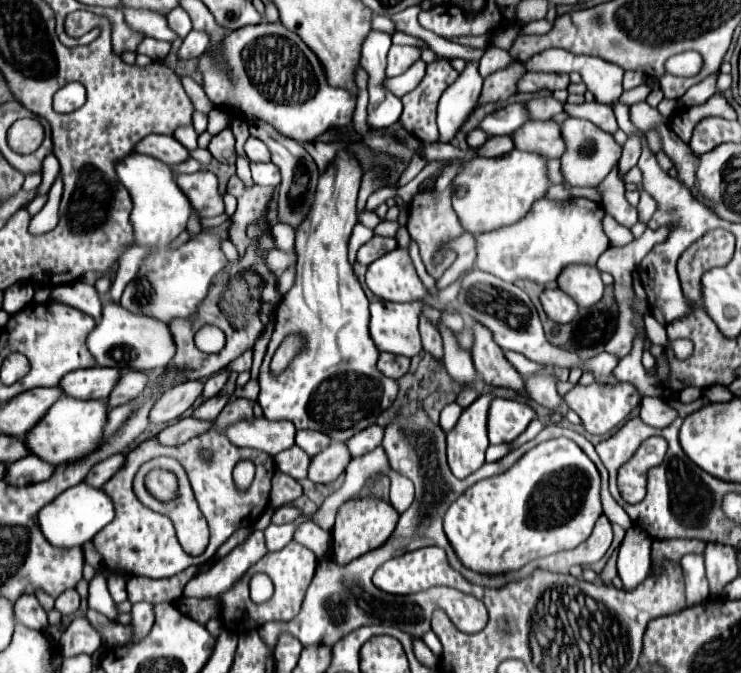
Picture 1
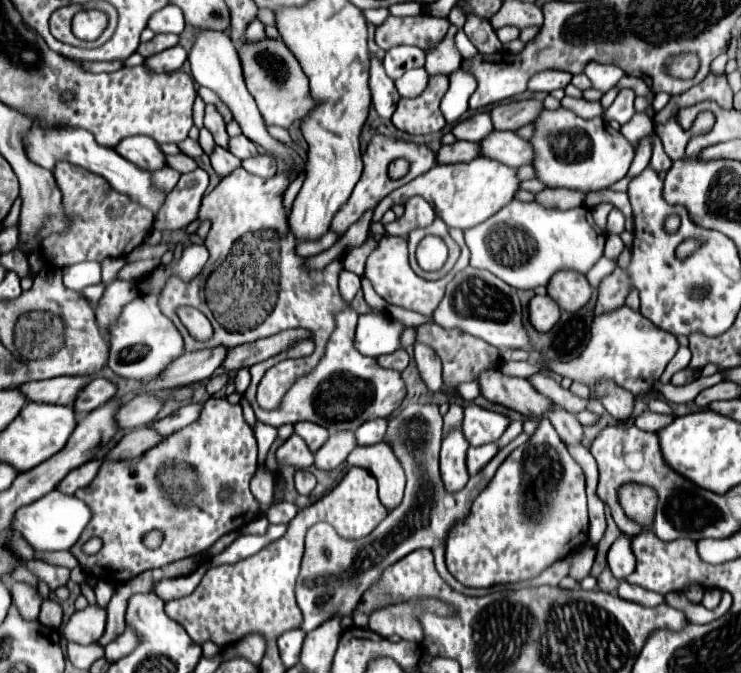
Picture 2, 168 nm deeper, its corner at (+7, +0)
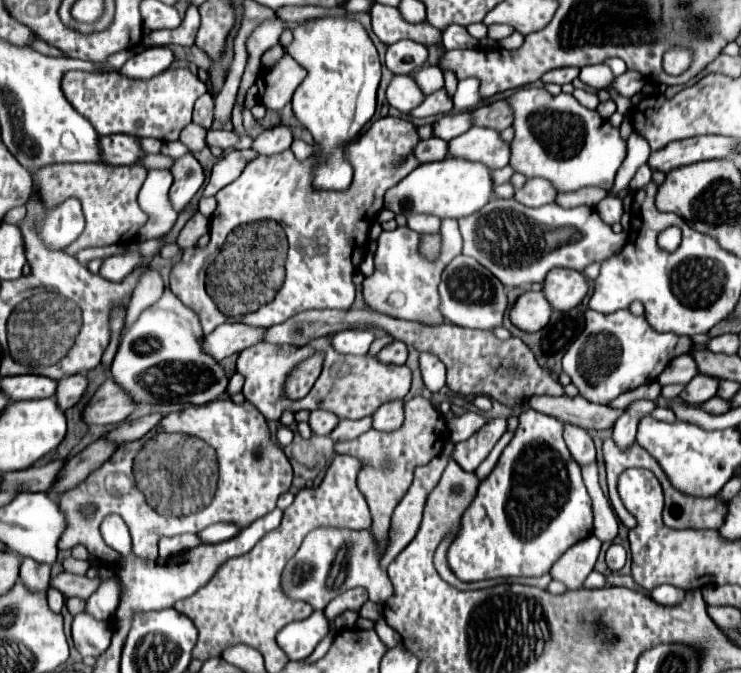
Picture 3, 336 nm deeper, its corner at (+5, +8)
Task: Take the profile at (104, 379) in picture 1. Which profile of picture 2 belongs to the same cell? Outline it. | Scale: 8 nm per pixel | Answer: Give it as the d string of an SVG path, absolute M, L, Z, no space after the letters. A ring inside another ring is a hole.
M56 376L52 380L28 382L20 388L28 402L48 402L48 404L72 404L80 394L80 388L88 382L86 376Z

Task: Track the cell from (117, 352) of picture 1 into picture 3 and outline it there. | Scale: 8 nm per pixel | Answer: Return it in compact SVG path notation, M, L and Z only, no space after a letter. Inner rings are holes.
M170 290L146 308L140 318L130 326L120 340L118 352L110 366L112 380L136 396L138 404L208 404L218 400L226 386L228 376L220 362L202 352L204 332L192 308L186 308Z

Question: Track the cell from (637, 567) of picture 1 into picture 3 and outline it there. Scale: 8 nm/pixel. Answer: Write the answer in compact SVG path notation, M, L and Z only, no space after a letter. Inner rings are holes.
M612 544L606 552L606 564L612 572L618 572L626 564L626 550L620 544Z

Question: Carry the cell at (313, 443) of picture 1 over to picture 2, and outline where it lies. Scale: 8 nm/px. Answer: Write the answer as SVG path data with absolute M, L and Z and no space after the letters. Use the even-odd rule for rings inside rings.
M296 422L294 434L298 434L306 442L310 452L316 452L328 438L328 430L324 430L318 424L310 424L310 422Z

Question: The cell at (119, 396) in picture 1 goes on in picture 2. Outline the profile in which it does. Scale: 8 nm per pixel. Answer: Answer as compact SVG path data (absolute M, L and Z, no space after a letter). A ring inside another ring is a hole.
M94 378L90 380L84 390L80 392L80 396L74 402L74 410L78 414L88 414L92 410L96 410L98 406L106 404L114 394L116 394L116 384L106 380L106 378Z

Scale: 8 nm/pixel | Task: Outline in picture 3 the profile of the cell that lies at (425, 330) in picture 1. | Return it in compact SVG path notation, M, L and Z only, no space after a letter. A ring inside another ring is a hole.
M428 352L420 354L420 370L422 370L424 384L430 392L438 392L446 384L446 368L434 354Z

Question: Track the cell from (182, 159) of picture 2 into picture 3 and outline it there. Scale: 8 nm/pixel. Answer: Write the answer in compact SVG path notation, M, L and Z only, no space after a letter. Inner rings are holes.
M144 154L140 164L146 168L146 170L152 170L152 168L170 168L172 166L172 158L166 158L162 154Z

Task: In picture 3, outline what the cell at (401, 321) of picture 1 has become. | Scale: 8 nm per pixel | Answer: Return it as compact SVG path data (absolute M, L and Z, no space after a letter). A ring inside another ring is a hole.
M354 328L354 330L344 330L344 332L336 332L332 336L332 348L336 348L338 354L366 354L372 340L374 340L374 332L368 328Z

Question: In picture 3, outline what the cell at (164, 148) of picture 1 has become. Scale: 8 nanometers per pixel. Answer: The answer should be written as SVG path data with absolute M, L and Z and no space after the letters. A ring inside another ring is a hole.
M112 134L100 136L98 146L102 148L102 164L108 166L124 166L136 164L140 160L140 146L134 136Z

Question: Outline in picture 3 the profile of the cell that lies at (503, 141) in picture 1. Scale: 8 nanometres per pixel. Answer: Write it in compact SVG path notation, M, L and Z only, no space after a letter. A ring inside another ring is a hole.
M428 138L420 140L414 146L414 156L418 156L418 162L436 162L444 160L448 156L448 142L440 138Z

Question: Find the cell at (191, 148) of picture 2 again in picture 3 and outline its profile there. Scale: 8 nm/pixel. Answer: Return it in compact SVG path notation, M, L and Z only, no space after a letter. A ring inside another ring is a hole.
M164 142L160 148L160 154L168 156L168 158L178 158L184 156L188 152L188 148L182 142Z

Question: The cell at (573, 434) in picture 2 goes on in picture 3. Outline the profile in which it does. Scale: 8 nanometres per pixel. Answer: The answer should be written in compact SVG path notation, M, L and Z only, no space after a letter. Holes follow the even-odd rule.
M566 424L564 426L564 440L566 440L566 446L572 454L572 458L580 464L580 466L588 466L596 460L596 448L594 448L594 442L590 438L590 434L580 428L580 426L572 426L572 424Z

